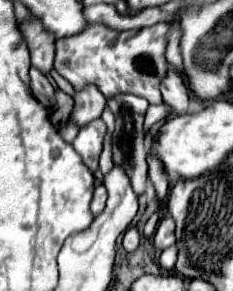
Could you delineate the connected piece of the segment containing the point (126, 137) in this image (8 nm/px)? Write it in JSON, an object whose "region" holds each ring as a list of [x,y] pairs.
{"region":[[[118,94],[118,96],[112,96],[106,100],[106,108],[116,118],[116,130],[112,136],[114,162],[120,162],[120,166],[124,166],[126,174],[132,178],[132,188],[136,190],[136,194],[142,194],[144,192],[144,180],[148,174],[148,164],[146,164],[148,150],[144,146],[144,114],[148,108],[148,100],[134,96],[134,94]]]}

